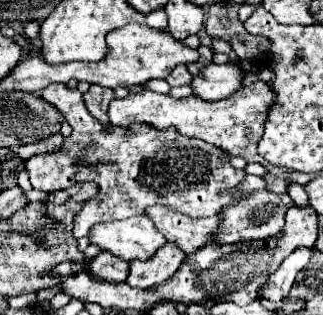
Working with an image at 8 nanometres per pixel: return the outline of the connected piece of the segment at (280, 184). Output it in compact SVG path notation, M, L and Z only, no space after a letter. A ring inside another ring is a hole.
M266 175L264 179L268 183L268 191L274 191L274 193L286 193L286 189L290 185L288 179L282 179L282 177L276 177L276 175Z

